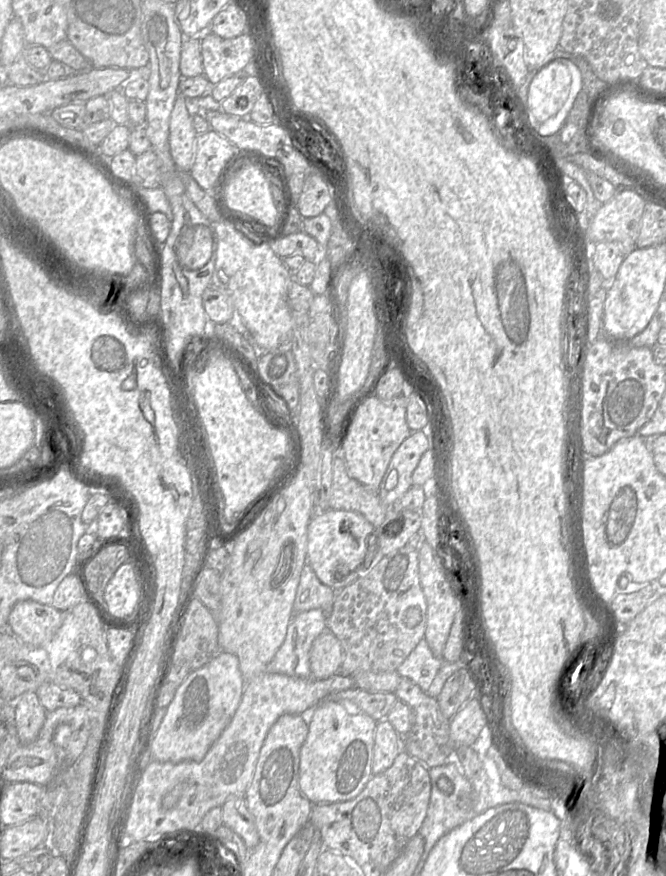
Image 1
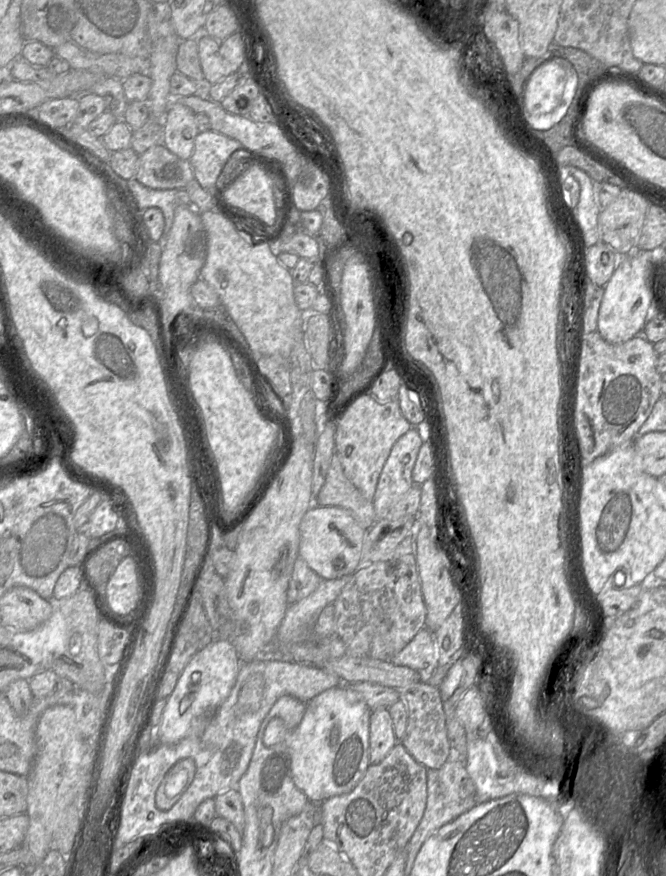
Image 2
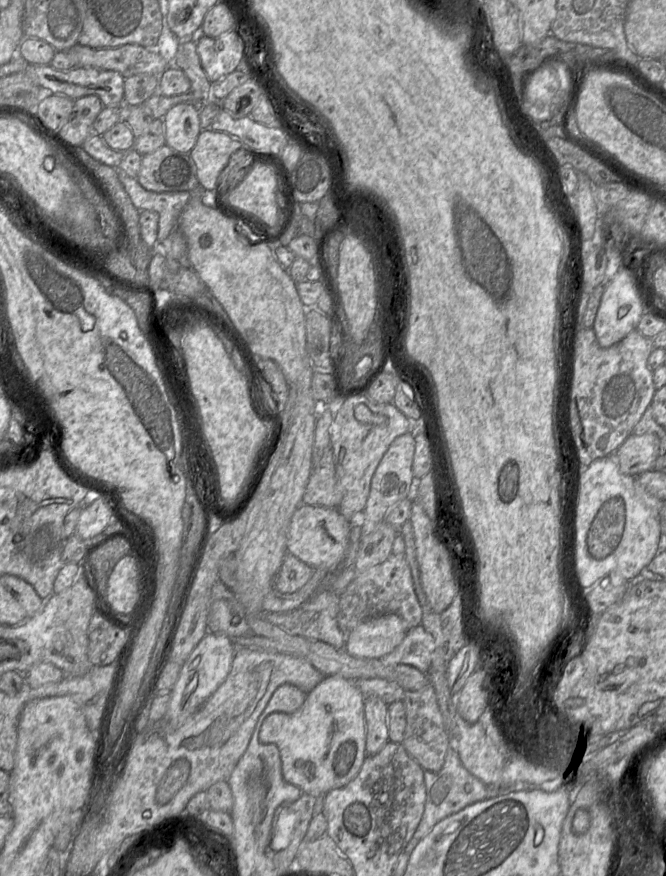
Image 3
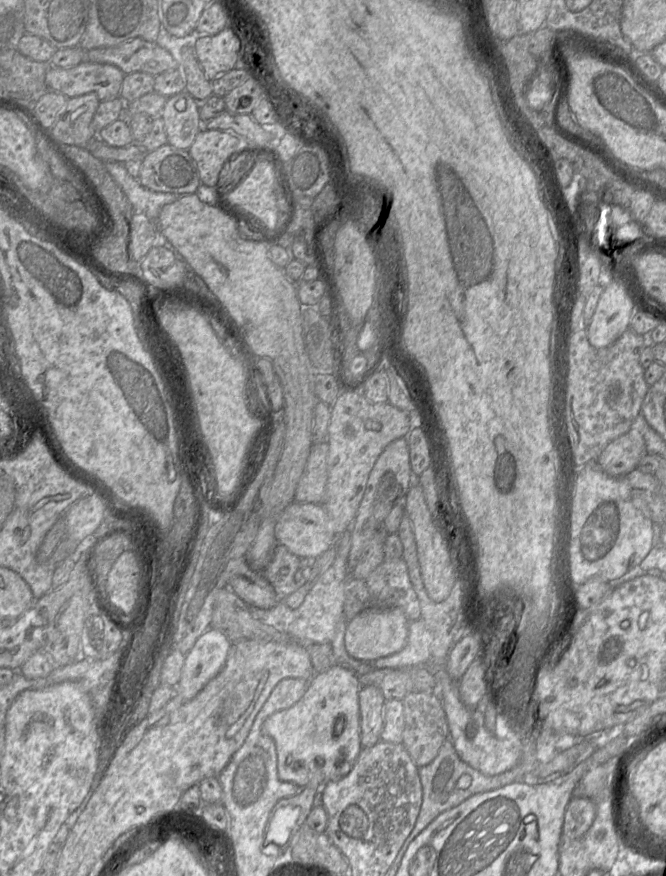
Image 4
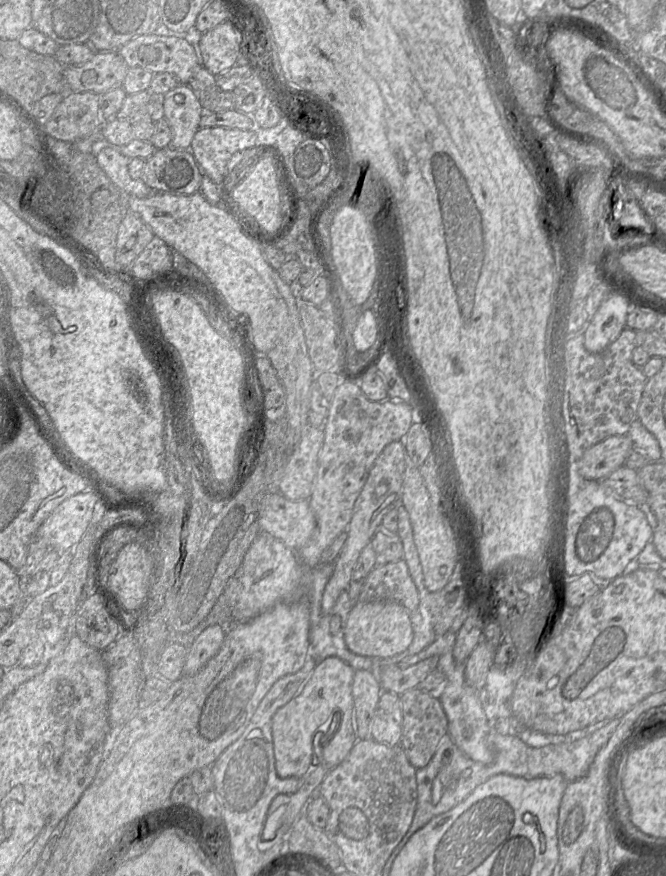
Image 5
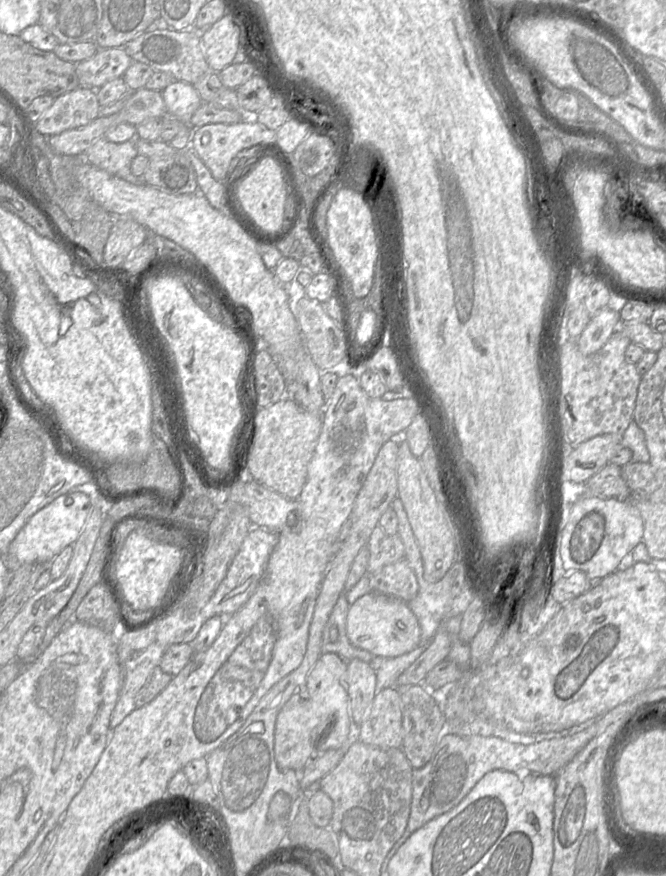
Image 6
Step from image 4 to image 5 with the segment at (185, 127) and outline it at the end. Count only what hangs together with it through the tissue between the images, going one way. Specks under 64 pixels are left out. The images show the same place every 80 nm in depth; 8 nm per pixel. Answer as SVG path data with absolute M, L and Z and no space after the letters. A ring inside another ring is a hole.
M180 84L159 97L159 115L166 119L172 133L170 146L190 150L192 139L205 112L202 102L187 84Z

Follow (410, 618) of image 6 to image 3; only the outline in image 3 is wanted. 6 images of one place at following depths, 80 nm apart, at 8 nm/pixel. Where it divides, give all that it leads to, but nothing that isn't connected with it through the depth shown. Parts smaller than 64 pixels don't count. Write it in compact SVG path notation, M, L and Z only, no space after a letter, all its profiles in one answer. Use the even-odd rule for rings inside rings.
M389 613L360 623L346 638L344 649L357 658L381 659L405 638L407 629L402 618Z

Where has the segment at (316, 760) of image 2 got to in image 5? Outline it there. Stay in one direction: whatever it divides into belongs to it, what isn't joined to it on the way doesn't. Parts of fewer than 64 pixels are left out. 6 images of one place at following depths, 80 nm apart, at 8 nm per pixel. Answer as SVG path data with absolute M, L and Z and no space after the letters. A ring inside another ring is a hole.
M327 657L318 661L303 690L274 714L272 736L275 766L280 778L301 779L313 765L314 754L317 755L317 764L321 763L329 770L337 767L349 755L358 740L353 729L352 682L354 673L355 670L338 657ZM320 733L328 739L328 744L323 748L320 748L318 744Z

